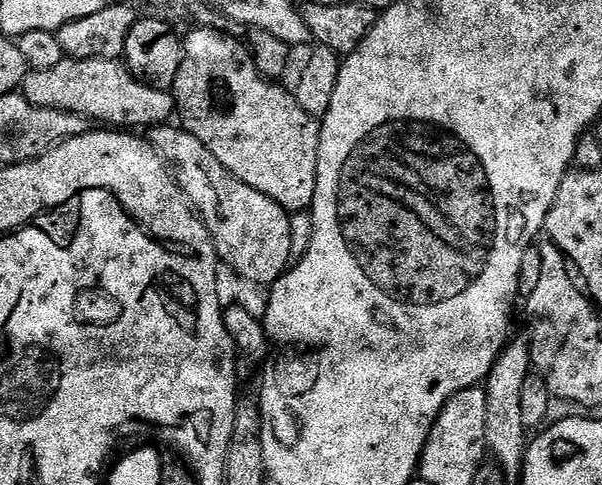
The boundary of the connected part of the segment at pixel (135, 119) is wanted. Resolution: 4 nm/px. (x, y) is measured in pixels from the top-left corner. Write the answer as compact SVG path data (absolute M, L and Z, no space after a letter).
M66 59L48 71L30 69L25 74L19 92L35 107L78 113L94 122L102 121L105 124L102 126L120 127L125 131L141 131L141 128L144 130L146 127L164 125L175 113L172 92L143 83L120 60Z

